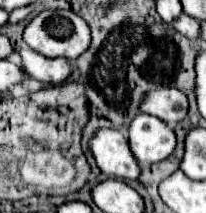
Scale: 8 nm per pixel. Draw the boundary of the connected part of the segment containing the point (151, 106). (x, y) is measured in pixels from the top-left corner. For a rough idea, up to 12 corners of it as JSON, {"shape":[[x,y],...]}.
{"shape":[[178,88],[144,94],[140,112],[174,128],[188,112]]}

